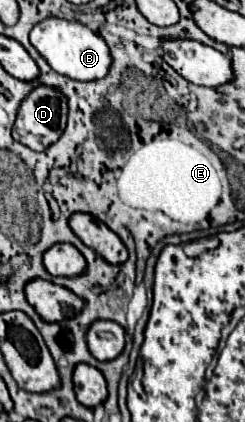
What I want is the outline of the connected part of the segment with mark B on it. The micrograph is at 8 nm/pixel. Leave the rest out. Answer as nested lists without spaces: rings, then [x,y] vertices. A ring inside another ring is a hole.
[[[48,17],[40,21],[32,33],[30,33],[30,43],[40,51],[40,55],[48,61],[48,65],[54,71],[60,71],[60,75],[66,75],[76,81],[96,81],[108,75],[112,57],[110,57],[110,47],[102,39],[100,33],[92,31],[80,21],[68,21],[68,19],[56,19]]]

